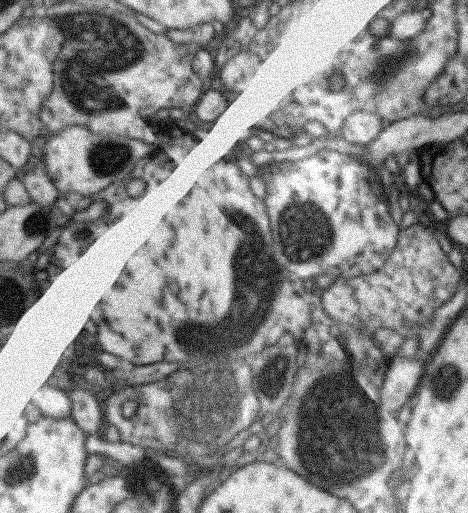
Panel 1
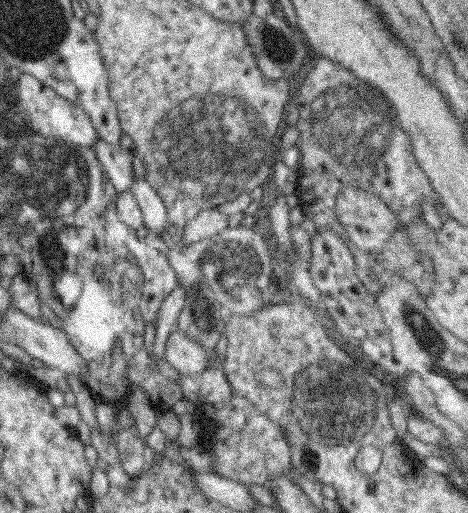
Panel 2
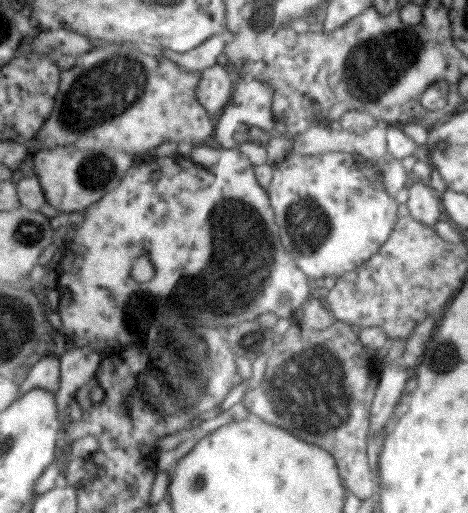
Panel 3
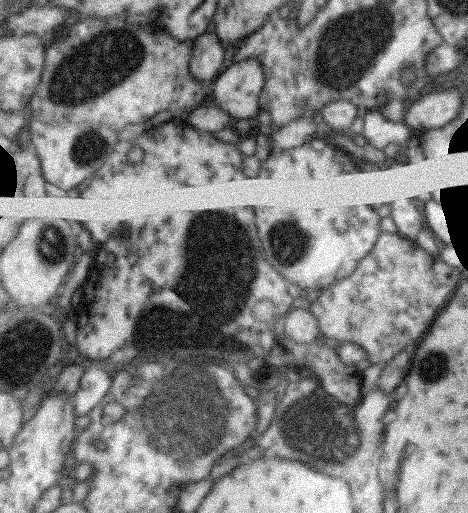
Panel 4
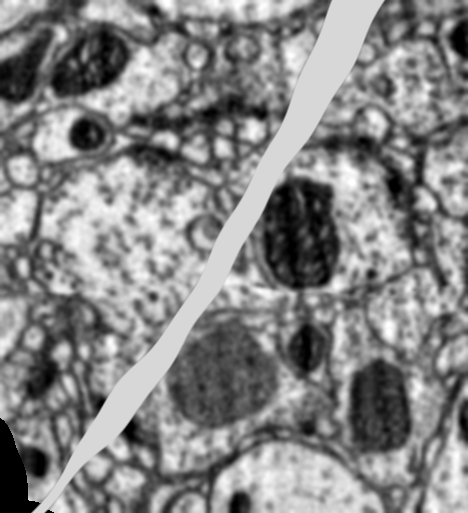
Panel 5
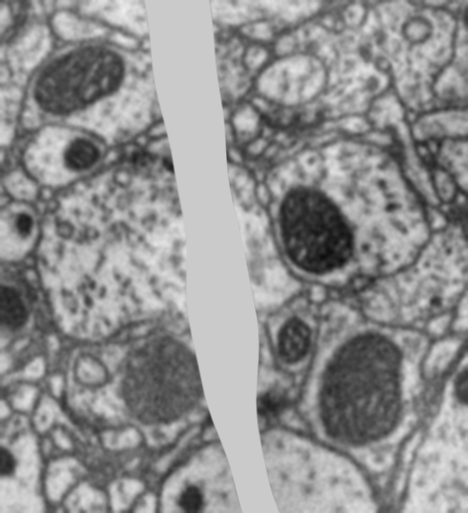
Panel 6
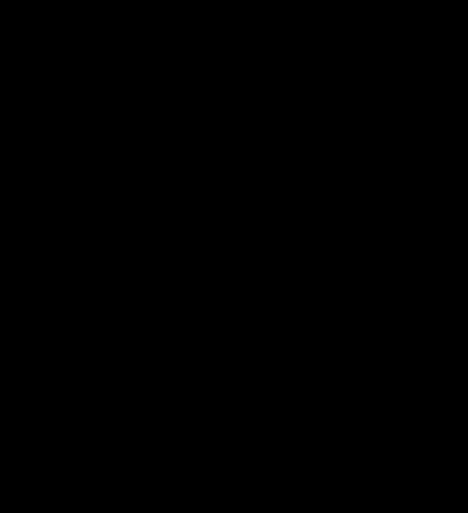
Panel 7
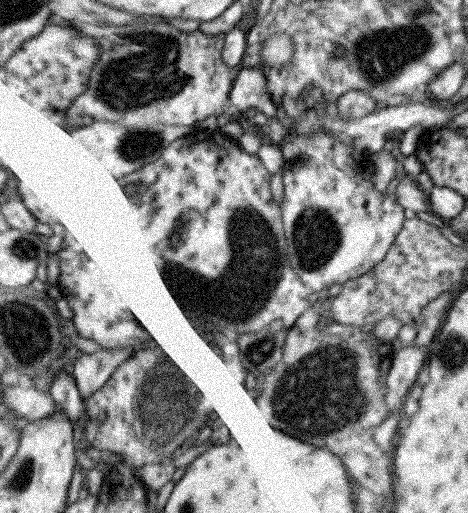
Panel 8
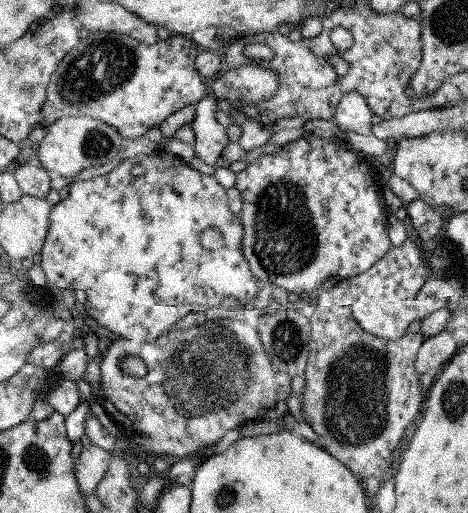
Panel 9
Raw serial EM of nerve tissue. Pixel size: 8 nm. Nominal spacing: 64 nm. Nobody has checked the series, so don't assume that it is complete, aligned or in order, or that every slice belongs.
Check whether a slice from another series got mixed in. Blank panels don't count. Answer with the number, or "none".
2

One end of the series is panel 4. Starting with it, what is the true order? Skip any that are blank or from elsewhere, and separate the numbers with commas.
4, 3, 8, 1, 6, 9, 5

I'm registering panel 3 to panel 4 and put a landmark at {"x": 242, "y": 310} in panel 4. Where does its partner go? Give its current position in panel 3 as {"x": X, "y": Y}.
{"x": 263, "y": 298}

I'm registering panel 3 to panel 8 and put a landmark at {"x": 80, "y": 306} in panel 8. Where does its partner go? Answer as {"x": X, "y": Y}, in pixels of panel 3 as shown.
{"x": 74, "y": 301}

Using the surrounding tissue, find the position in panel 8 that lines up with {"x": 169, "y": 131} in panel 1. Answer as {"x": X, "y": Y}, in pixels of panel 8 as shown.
{"x": 217, "y": 139}

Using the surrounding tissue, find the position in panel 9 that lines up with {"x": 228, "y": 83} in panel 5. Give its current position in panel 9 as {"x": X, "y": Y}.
{"x": 237, "y": 89}

